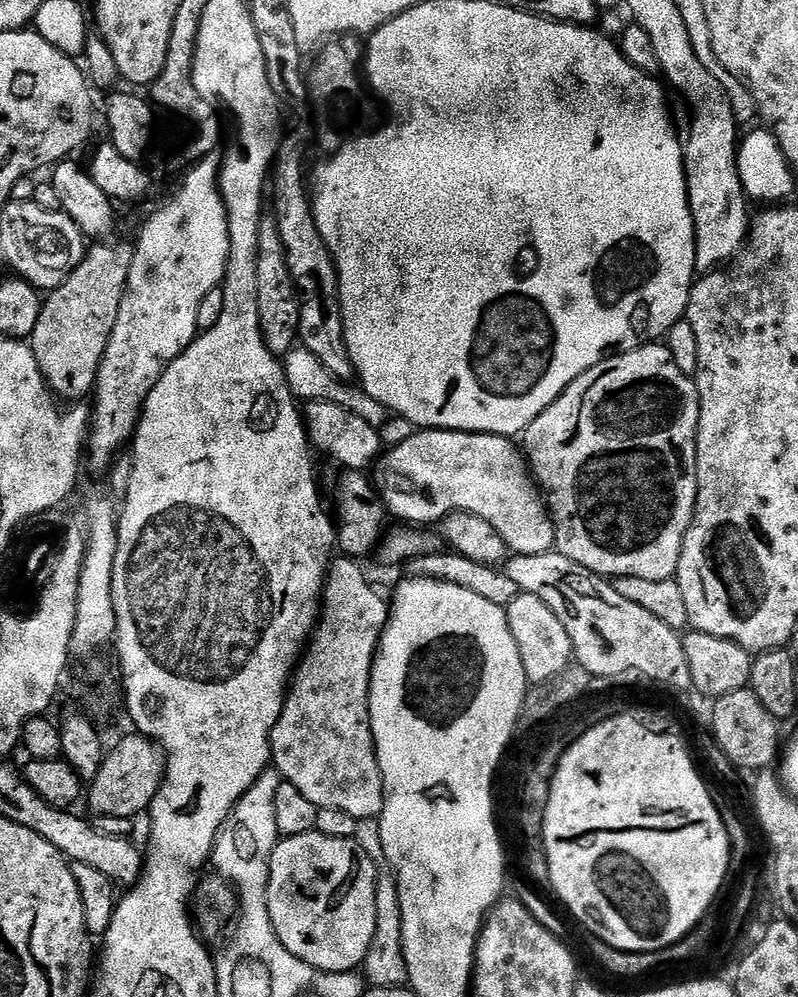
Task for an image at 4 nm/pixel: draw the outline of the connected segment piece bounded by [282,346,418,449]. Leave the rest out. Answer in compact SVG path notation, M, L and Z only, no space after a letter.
M298 346L290 351L283 359L284 373L286 374L287 385L290 386L292 396L297 401L309 404L314 401L333 402L334 405L342 406L351 413L357 414L360 418L364 418L370 426L380 434L380 443L385 449L394 446L402 446L402 442L406 442L406 438L410 438L416 431L416 425L404 416L393 415L384 404L378 402L377 399L371 398L364 390L357 385L334 378L322 362L310 354L304 347Z

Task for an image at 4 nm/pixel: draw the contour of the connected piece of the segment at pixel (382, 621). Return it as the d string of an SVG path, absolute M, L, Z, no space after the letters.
M336 558L328 565L318 623L296 666L282 714L272 731L272 764L316 808L342 810L342 814L350 814L358 821L375 820L384 811L384 779L370 726L370 678L376 650L388 624L390 604L372 589L367 574L356 564L359 563L352 558Z

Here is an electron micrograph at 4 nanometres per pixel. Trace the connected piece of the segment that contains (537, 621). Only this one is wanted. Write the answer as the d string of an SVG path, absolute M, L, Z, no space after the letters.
M520 592L504 609L506 618L510 622L510 634L514 634L514 642L518 645L518 655L522 657L522 670L526 670L529 685L550 682L562 670L566 670L573 663L574 653L570 634L566 634L566 626L558 619L558 614L542 602L542 598L534 598L534 594Z

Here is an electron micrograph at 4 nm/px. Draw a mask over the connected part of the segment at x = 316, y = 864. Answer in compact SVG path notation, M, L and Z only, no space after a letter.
M307 832L297 836L283 837L277 843L272 857L268 860L270 866L270 882L268 883L268 909L270 910L270 922L286 950L302 962L306 962L311 968L318 972L350 972L359 969L366 958L366 950L370 950L370 941L374 938L374 921L378 905L376 903L376 867L370 858L366 858L366 850L358 846L355 839L347 840L346 838L326 838L321 832Z

